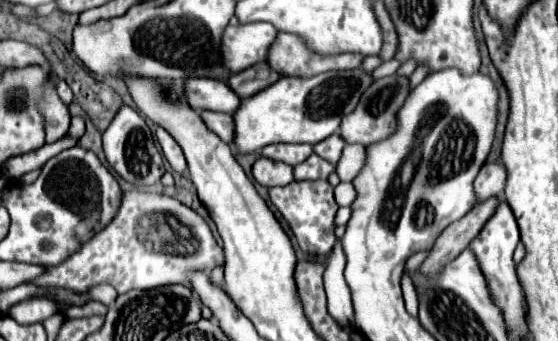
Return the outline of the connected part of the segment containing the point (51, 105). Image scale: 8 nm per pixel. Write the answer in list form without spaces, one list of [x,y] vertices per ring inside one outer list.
[[[52,83],[46,87],[46,95],[40,101],[40,105],[46,119],[46,143],[54,143],[68,133],[68,127],[70,127],[68,107],[60,101]]]

